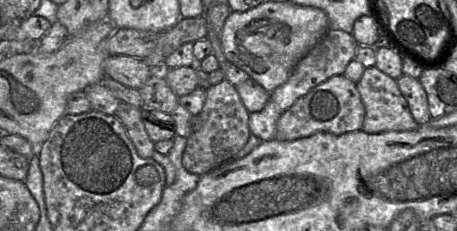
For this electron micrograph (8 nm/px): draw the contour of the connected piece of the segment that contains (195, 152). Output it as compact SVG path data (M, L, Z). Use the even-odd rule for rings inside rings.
M226 78L206 90L206 100L199 114L202 118L202 127L188 137L182 162L186 170L202 176L233 160L247 143L251 132L250 113L243 105L236 86Z

